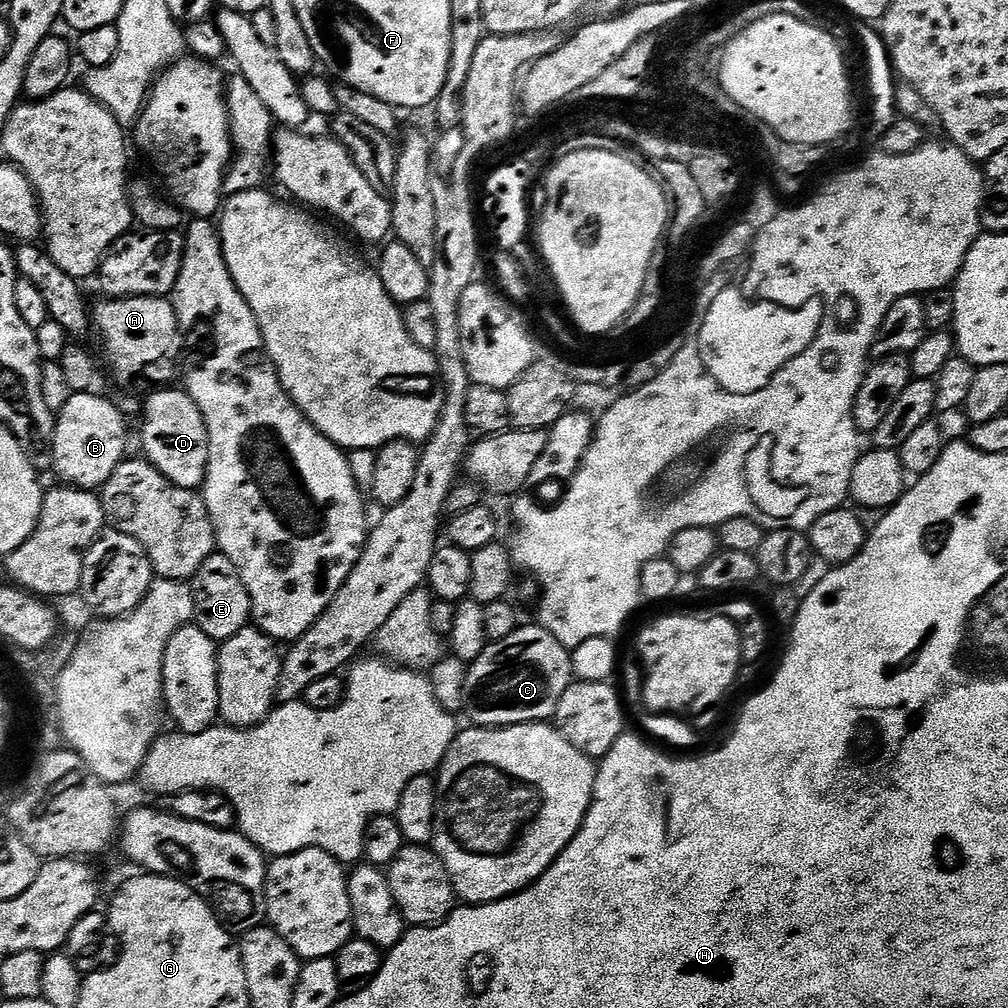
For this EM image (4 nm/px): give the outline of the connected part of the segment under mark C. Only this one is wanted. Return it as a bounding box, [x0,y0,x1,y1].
[464,626,573,728]

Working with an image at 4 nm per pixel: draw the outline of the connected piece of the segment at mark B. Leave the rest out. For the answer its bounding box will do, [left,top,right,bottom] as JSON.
[52,392,128,490]

